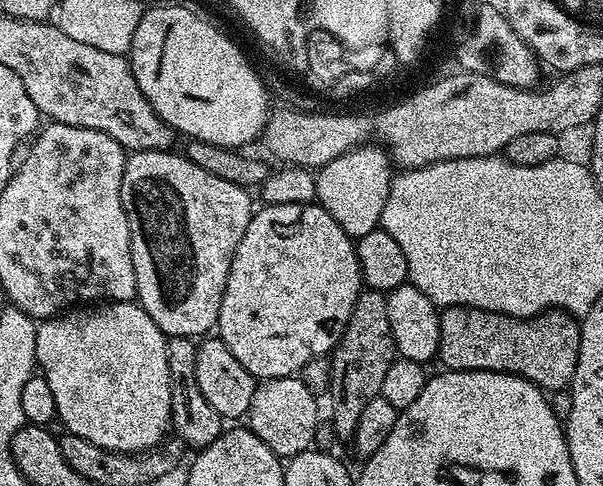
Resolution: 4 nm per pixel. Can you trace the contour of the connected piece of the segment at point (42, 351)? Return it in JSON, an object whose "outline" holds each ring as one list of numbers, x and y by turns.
{"outline":[[106,301,91,307,91,311,70,309,38,323,34,362,56,396,57,422,62,422,69,434,84,437,92,445,100,445,100,449,129,455,153,451,167,438,170,427,167,336,137,302]]}

